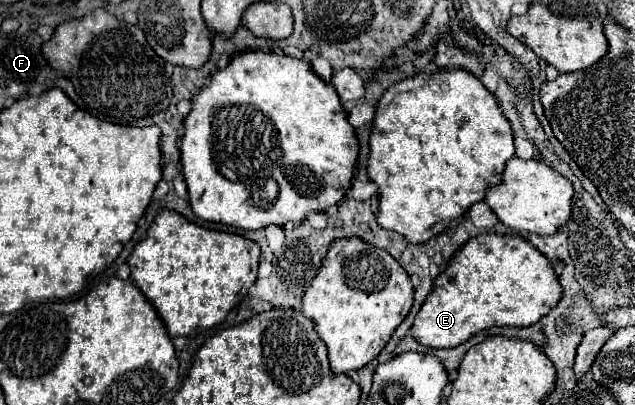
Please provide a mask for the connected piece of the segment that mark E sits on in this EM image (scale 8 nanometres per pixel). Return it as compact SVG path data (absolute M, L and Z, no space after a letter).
M480 234L468 240L452 258L452 264L434 280L434 290L428 294L420 312L416 314L412 336L430 348L454 348L464 344L474 334L494 326L532 326L546 316L562 298L562 286L550 260L542 256L530 242L512 234Z

